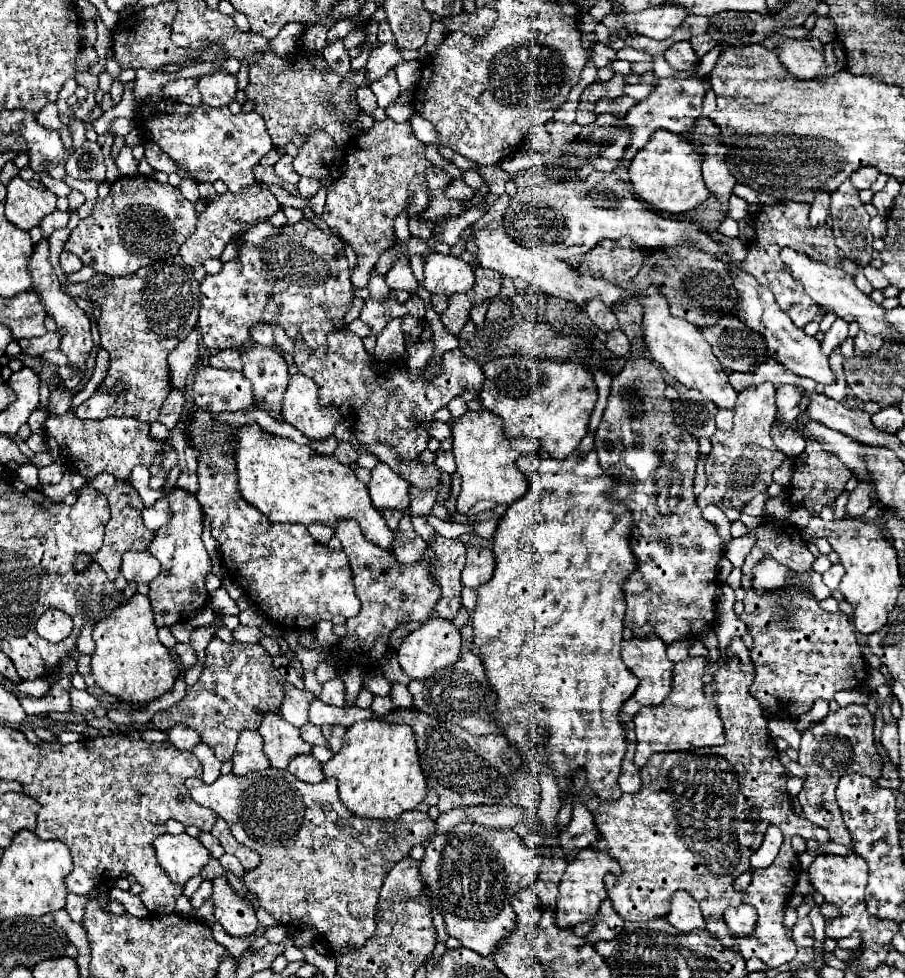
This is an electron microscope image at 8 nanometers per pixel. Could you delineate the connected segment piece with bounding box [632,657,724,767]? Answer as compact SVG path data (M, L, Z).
M688 657L676 663L672 669L672 693L662 705L642 709L632 719L636 731L636 767L642 767L648 757L658 751L688 751L706 745L724 745L724 725L720 713L704 693L702 675L708 665L710 663L706 657Z

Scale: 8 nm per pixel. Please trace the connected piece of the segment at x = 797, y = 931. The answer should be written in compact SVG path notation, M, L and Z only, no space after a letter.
M800 919L794 925L794 933L792 933L794 941L798 947L814 947L814 935L812 935L812 923L810 919Z

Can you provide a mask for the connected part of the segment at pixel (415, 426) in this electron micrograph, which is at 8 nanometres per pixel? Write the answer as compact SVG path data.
M338 329L334 333L328 335L328 343L326 347L318 347L318 349L310 349L304 345L304 341L298 337L294 341L294 363L298 367L300 373L304 373L306 377L310 377L316 385L318 385L318 397L320 397L320 405L332 405L336 409L340 409L344 403L354 411L356 415L356 427L354 427L354 435L360 443L388 443L392 445L402 459L416 459L428 445L430 435L428 435L428 427L434 421L434 413L442 407L448 405L448 401L452 397L462 395L464 389L474 389L480 391L482 383L484 383L484 373L480 369L480 365L466 357L460 349L452 349L446 351L442 355L440 361L440 371L434 375L434 379L426 379L426 367L420 369L420 373L416 377L410 375L408 367L402 365L390 365L390 363L380 363L376 361L362 345L362 339L352 335L348 329Z

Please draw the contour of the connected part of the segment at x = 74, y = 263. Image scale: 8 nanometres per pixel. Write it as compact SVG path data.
M60 253L60 267L66 275L70 275L82 269L82 261L74 253Z

